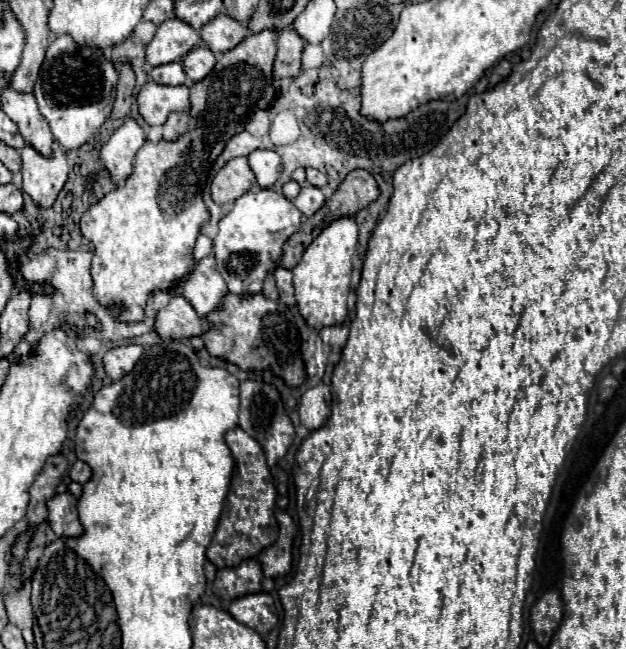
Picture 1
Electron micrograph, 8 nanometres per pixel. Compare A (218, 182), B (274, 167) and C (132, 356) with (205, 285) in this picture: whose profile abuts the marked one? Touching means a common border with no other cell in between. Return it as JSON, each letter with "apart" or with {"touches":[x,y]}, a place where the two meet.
{"A":"apart","B":"apart","C":"apart"}

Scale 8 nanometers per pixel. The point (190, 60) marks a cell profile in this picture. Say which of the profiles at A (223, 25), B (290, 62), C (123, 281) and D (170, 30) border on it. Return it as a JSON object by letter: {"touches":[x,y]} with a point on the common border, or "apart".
{"A":{"touches":[209,48]},"B":"apart","C":{"touches":[209,71]},"D":{"touches":[189,50]}}

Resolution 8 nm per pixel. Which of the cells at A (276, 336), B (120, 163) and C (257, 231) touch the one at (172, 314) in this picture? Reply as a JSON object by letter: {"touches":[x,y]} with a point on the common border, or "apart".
{"A":{"touches":[208,328]},"B":"apart","C":"apart"}

